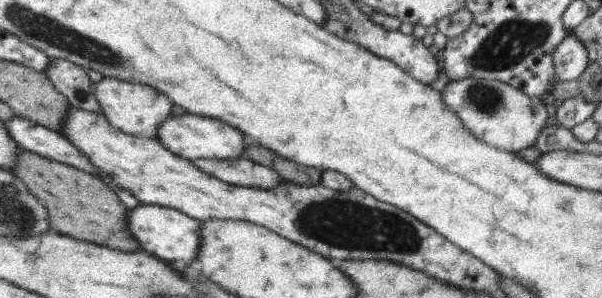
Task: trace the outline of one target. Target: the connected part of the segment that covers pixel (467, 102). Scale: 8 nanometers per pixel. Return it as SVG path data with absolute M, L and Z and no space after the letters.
M471 78L449 81L440 95L443 104L455 113L475 139L507 152L515 153L533 146L539 131L545 126L545 119L552 114L542 98L531 98L518 88L497 80Z

